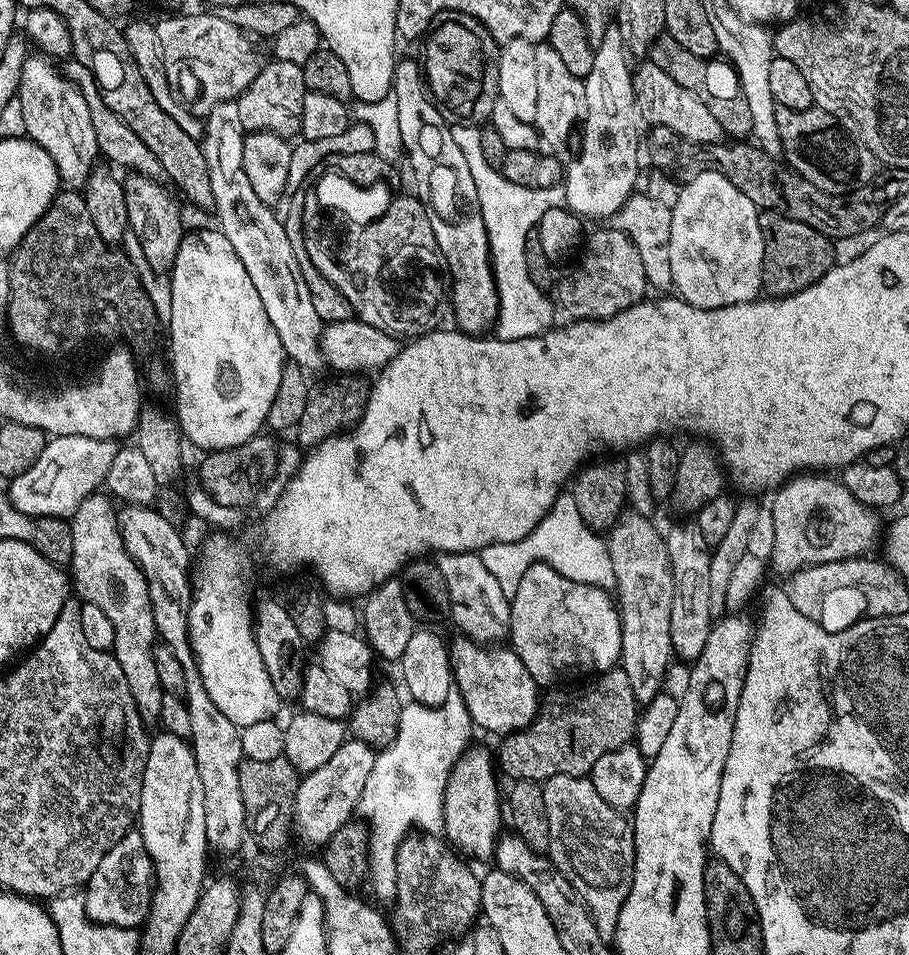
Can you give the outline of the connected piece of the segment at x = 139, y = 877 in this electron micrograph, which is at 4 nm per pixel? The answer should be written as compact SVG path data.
M130 831L104 855L102 862L98 862L98 870L94 870L83 889L88 919L110 927L139 929L148 919L153 887L154 873L150 854L139 831Z

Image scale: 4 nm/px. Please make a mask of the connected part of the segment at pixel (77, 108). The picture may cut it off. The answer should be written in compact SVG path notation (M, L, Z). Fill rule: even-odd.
M32 54L22 66L18 95L22 102L24 136L50 154L65 185L83 186L98 160L90 106L86 106L86 98L82 98L80 89L52 64L55 63L43 55Z

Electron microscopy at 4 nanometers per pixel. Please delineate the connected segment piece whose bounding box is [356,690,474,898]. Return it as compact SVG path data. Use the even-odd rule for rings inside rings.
M453 690L449 693L446 698L446 702L442 702L438 707L431 708L425 704L417 704L415 702L408 702L401 707L400 710L400 721L398 722L398 734L394 738L394 742L383 745L376 752L376 761L374 762L374 770L370 770L370 774L366 778L366 786L362 786L362 794L358 798L356 803L356 812L358 813L359 819L366 825L370 835L368 837L368 855L370 857L370 863L367 870L367 875L372 876L372 888L380 896L388 896L388 898L395 897L396 894L396 849L400 847L402 841L409 835L408 832L411 828L421 828L421 833L424 834L436 834L443 829L444 818L443 818L443 802L444 802L444 791L447 788L447 780L450 778L452 767L458 762L459 758L465 751L470 747L470 741L472 732L474 733L474 725L470 714L466 710L466 702L462 702L460 693Z

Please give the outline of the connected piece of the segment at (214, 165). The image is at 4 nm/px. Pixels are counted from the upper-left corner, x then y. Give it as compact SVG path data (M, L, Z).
M215 101L209 108L211 110L208 116L205 115L204 135L200 141L210 178L213 209L220 222L219 231L241 259L262 301L262 308L278 333L285 357L304 371L311 372L324 364L319 344L324 322L319 318L316 301L294 258L281 217L272 212L271 205L264 204L257 197L246 175L242 162L246 133L239 119L236 101Z

